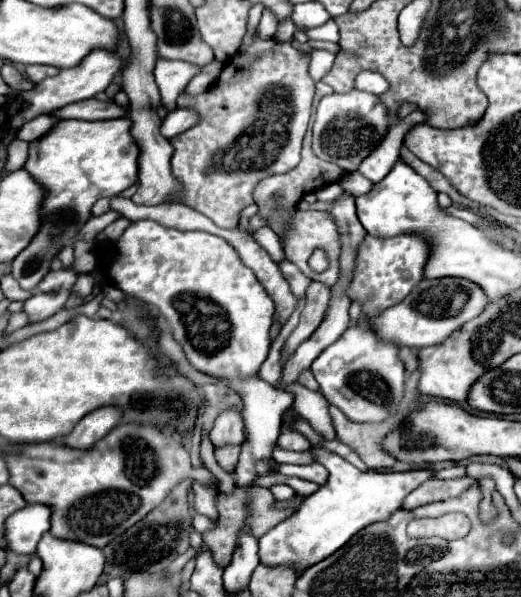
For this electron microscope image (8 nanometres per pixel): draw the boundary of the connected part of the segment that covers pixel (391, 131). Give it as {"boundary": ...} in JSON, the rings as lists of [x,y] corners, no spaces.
{"boundary":[[[412,112],[404,118],[400,118],[400,122],[394,122],[388,126],[388,138],[384,138],[384,142],[380,142],[378,150],[374,150],[368,158],[364,158],[364,162],[360,164],[360,172],[372,180],[374,184],[380,182],[390,170],[392,166],[398,162],[400,158],[400,146],[404,144],[404,136],[408,134],[408,128],[416,126],[418,122],[424,120],[422,112]]]}

